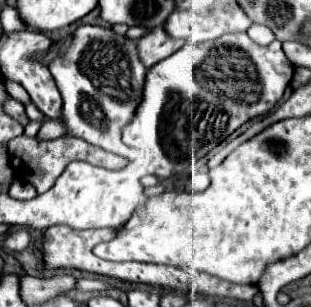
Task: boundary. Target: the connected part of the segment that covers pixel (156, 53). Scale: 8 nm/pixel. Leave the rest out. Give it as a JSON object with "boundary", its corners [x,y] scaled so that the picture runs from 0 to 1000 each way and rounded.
{"boundary":[[[498,88],[466,121],[441,127],[447,192],[473,225],[492,218],[498,205],[537,192],[543,179],[576,166],[588,147],[595,147],[588,127],[556,127],[524,88]]]}

